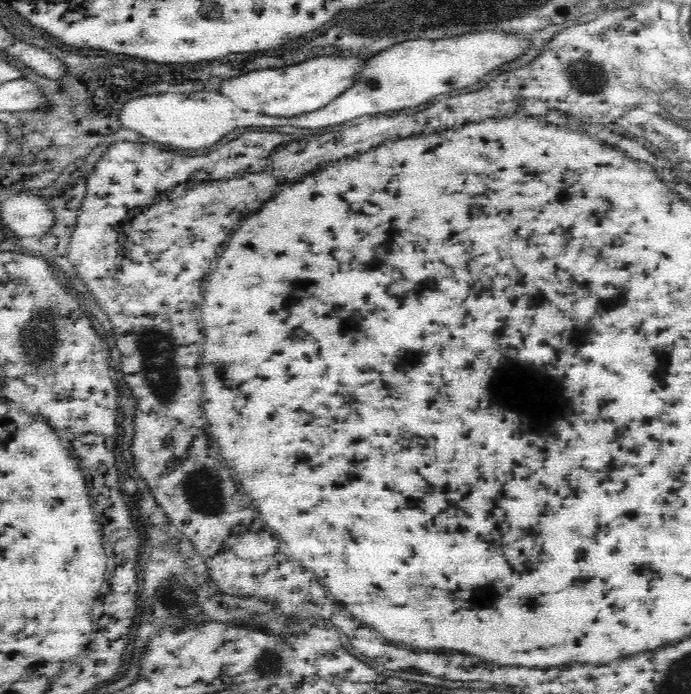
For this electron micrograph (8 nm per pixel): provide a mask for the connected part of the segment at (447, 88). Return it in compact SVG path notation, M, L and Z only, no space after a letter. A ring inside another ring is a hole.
M472 32L466 36L454 36L444 40L410 40L390 46L384 52L372 56L366 64L362 64L360 72L356 72L356 84L352 84L352 88L344 89L334 102L312 114L290 118L288 126L302 130L320 130L346 124L348 120L360 116L392 114L406 108L418 108L438 96L448 96L452 92L464 90L480 82L486 72L502 66L504 62L516 60L528 48L528 38L532 34L534 33L516 36L502 32Z

